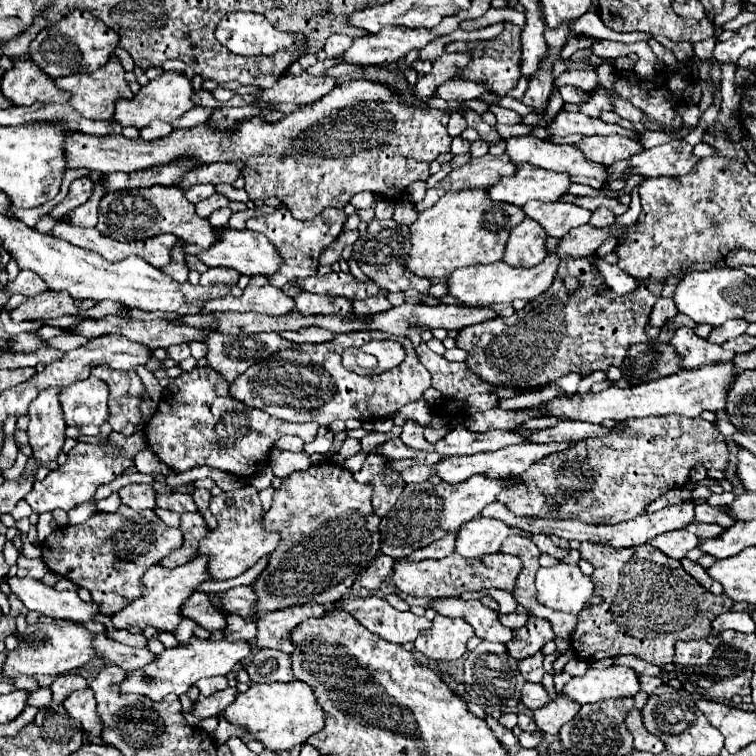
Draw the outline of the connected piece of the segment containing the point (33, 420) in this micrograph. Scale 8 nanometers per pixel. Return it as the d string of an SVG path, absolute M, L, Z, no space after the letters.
M44 389L30 405L28 417L28 437L34 449L34 457L38 461L56 461L62 445L66 441L62 405L58 401L58 393L62 389Z

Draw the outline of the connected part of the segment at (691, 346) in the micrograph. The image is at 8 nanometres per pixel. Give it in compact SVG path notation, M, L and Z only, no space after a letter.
M680 327L670 343L680 353L684 369L694 369L694 367L700 367L706 363L718 363L718 361L732 361L734 359L734 353L724 351L720 345L714 345L708 339L698 337L694 333L694 329L690 329L690 327Z

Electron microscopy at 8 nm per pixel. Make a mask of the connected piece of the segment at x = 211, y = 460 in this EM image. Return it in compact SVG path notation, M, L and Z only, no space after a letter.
M210 367L184 373L174 379L174 385L178 393L160 401L156 415L144 427L150 449L174 471L210 465L236 477L252 477L268 465L268 451L282 435L298 435L304 443L312 443L318 433L314 423L286 423L262 409L250 409L242 401L234 401L230 397L232 383Z

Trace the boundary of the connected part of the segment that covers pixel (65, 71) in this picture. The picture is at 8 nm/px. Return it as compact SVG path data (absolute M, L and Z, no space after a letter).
M72 11L58 25L50 25L38 33L30 45L30 59L52 79L88 73L100 69L118 47L118 33L108 29L98 17L88 11Z

